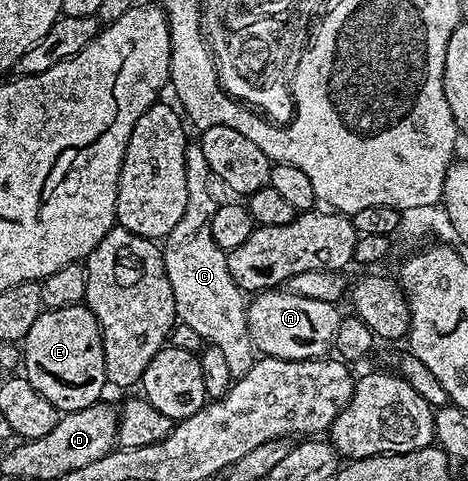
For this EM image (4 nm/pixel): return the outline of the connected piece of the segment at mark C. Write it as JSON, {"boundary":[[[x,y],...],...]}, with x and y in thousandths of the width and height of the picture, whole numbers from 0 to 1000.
{"boundary":[[[412,291],[397,301],[395,347],[400,349],[400,432],[391,432],[391,457],[382,457],[382,466],[374,466],[374,474],[365,474],[365,482],[348,497],[357,582],[365,582],[365,607],[374,615],[374,649],[382,667],[400,674],[400,682],[425,690],[432,713],[476,730],[476,742],[494,765],[494,782],[504,790],[517,786],[538,765],[545,751],[545,721],[524,657],[526,613],[502,590],[502,582],[494,582],[494,565],[485,557],[487,526],[472,520],[468,507],[459,507],[459,491],[451,491],[451,449],[459,449],[468,420],[466,414],[455,414],[455,403],[447,397],[451,364],[442,324],[434,324],[427,293]]]}

